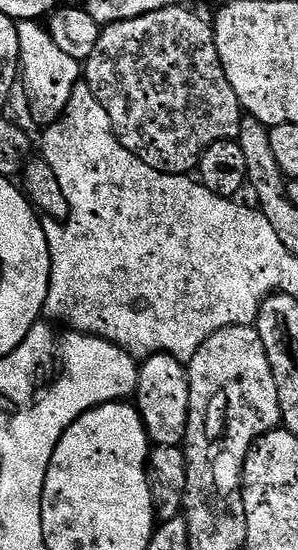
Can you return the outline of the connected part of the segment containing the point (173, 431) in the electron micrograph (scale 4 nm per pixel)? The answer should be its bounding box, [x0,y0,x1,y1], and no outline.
[134,354,190,447]

